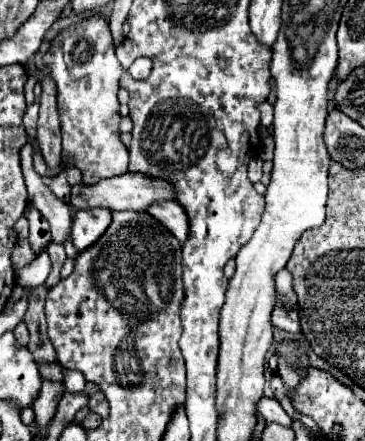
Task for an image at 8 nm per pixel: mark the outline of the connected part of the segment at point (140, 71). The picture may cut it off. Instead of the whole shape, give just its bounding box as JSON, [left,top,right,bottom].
[127,58,152,80]

